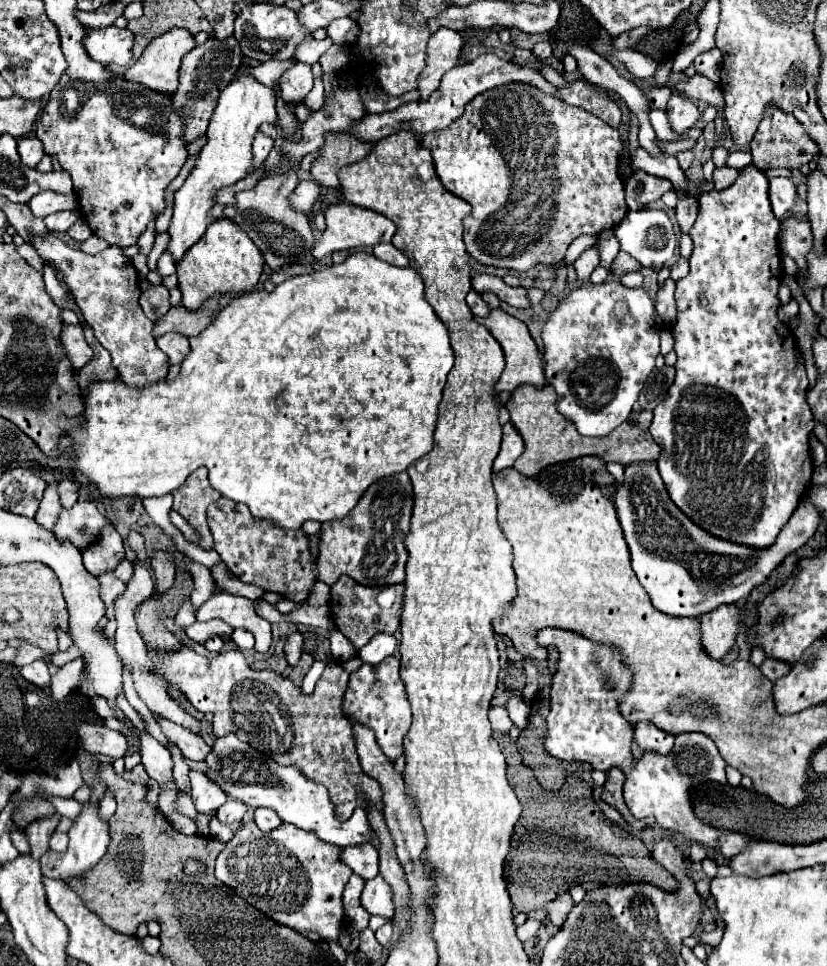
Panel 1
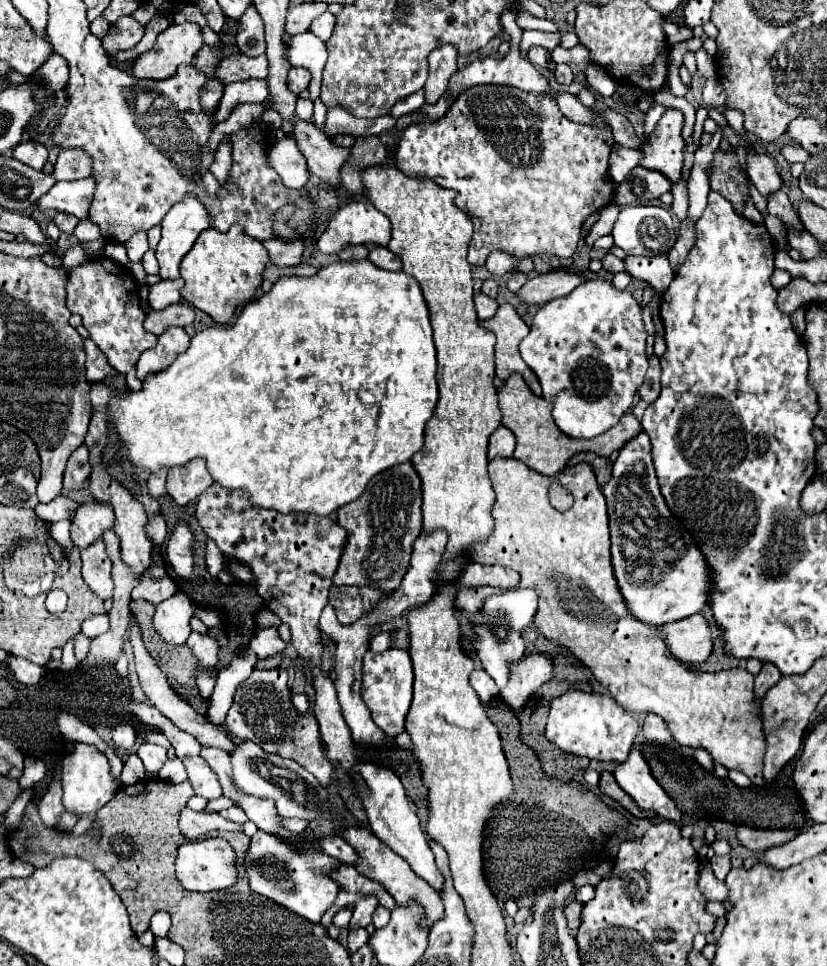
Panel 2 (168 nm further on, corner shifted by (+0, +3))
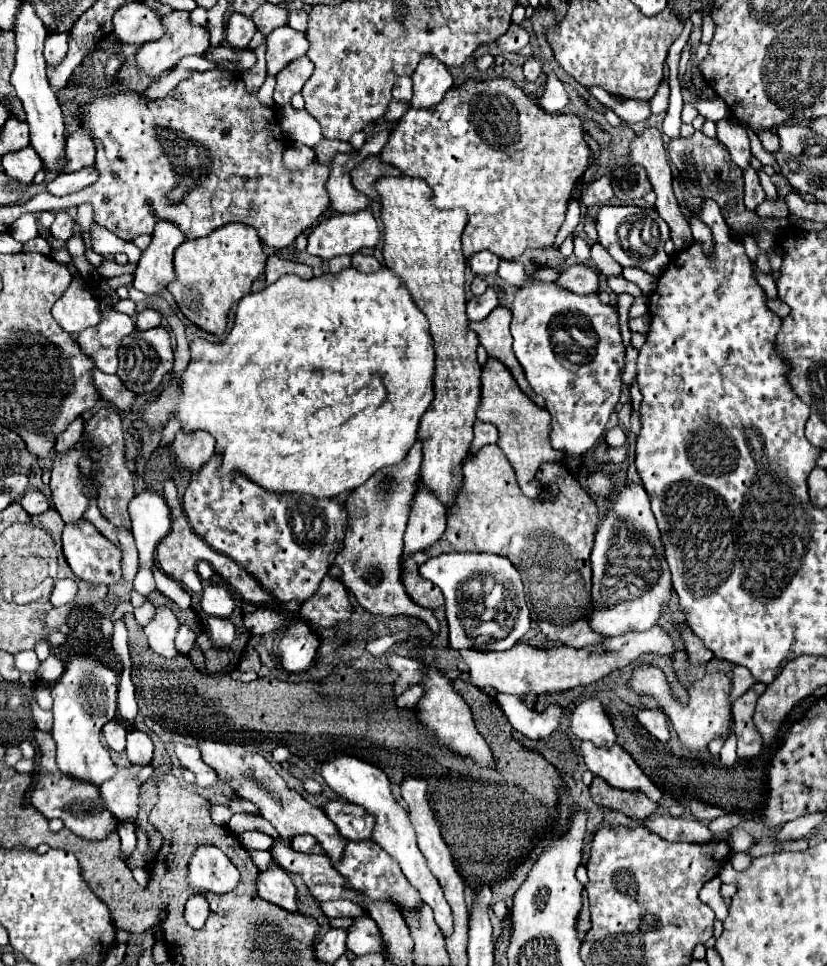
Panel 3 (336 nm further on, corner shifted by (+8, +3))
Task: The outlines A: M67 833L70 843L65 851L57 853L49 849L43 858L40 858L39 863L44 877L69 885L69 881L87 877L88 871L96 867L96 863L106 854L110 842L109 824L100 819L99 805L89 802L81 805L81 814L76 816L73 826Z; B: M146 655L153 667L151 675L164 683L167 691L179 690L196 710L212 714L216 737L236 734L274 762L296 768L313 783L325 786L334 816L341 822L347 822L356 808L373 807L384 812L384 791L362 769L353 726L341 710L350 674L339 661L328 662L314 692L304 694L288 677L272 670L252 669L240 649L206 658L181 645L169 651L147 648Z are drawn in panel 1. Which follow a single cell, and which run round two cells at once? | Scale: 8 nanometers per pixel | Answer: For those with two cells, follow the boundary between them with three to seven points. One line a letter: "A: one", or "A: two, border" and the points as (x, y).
A: one
B: one

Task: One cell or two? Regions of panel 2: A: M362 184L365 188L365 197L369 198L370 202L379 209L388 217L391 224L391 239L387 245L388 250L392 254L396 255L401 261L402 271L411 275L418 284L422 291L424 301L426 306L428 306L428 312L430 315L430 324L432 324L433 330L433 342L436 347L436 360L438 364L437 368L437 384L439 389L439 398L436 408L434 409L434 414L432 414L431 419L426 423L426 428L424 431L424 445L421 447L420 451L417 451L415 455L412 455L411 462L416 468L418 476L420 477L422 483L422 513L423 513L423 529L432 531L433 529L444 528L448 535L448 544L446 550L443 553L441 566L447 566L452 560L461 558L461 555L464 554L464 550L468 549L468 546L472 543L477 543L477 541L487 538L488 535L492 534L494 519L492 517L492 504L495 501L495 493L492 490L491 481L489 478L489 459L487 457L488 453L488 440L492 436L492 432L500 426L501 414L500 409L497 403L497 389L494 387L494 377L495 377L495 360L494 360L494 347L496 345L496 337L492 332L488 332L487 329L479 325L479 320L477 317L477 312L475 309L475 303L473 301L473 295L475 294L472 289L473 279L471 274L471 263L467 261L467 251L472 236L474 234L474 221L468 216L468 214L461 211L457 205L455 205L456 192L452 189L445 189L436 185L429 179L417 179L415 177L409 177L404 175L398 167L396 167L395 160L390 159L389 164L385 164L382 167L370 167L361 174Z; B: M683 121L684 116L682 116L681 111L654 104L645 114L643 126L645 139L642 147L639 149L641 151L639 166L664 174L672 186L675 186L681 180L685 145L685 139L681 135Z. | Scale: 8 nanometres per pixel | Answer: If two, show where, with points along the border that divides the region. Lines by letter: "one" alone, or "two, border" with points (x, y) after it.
A: one
B: two, border (667, 108), (651, 131), (645, 134)

